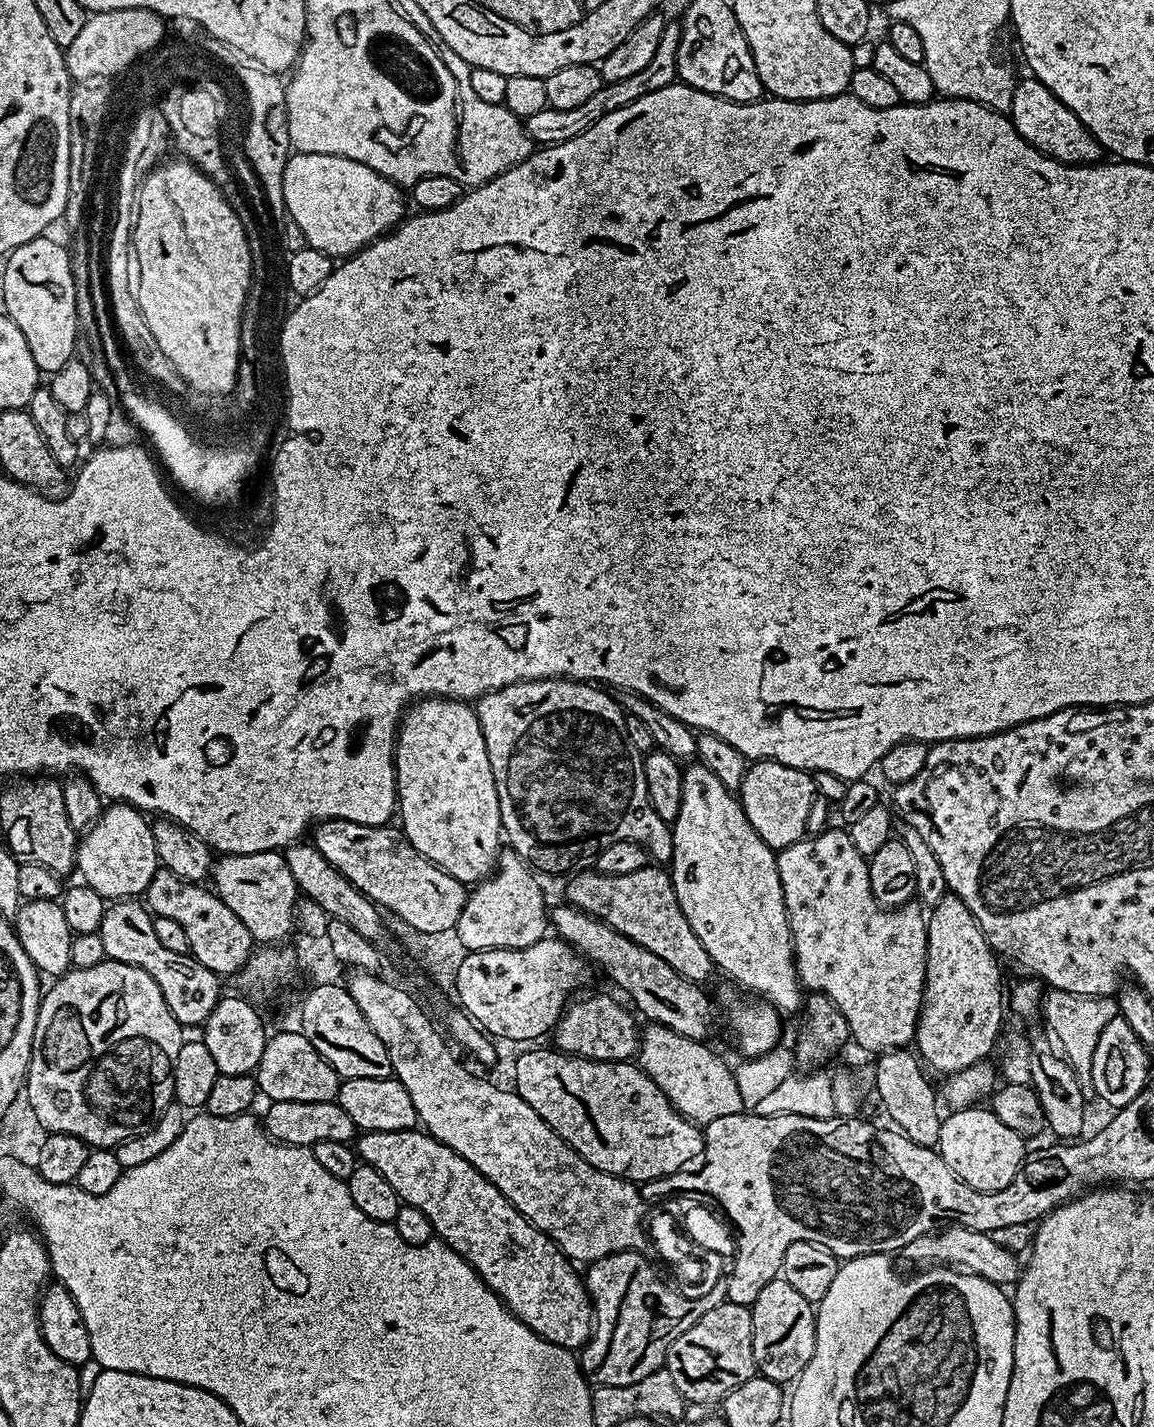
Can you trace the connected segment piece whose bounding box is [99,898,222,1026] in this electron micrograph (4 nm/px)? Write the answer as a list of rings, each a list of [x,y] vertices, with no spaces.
[[[129,898],[109,903],[104,909],[99,933],[107,959],[138,966],[146,970],[154,982],[158,982],[158,990],[162,990],[162,998],[166,998],[170,1014],[174,1014],[180,1025],[202,1026],[206,1018],[210,1018],[210,1010],[214,1010],[222,995],[221,977],[206,970],[206,966],[199,964],[188,952],[174,954],[174,950],[166,950],[166,946],[158,942],[158,934],[154,934],[152,913],[139,899]]]

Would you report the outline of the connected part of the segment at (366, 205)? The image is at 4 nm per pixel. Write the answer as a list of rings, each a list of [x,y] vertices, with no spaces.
[[[296,152],[288,157],[286,174],[282,174],[284,212],[292,216],[294,222],[298,222],[307,247],[322,250],[333,258],[350,257],[355,252],[361,252],[367,244],[389,235],[406,216],[406,211],[404,212],[406,196],[400,192],[403,192],[401,185],[379,176],[374,170],[370,170],[370,166],[362,166],[362,162],[330,154]]]

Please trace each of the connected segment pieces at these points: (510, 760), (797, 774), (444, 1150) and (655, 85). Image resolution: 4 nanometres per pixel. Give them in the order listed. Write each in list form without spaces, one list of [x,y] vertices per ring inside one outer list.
[[[551,678],[545,680],[520,680],[516,684],[511,684],[505,688],[498,688],[495,692],[487,692],[486,695],[479,697],[478,700],[478,715],[480,717],[480,729],[484,735],[485,742],[488,743],[488,757],[490,758],[490,770],[496,775],[496,789],[498,790],[498,802],[500,803],[500,814],[502,817],[502,832],[505,837],[508,836],[512,839],[510,844],[511,851],[516,852],[519,856],[524,857],[525,864],[529,868],[535,869],[537,873],[543,874],[543,872],[564,872],[568,868],[568,864],[576,864],[583,856],[589,856],[589,858],[595,858],[599,856],[600,850],[606,846],[610,846],[615,840],[625,840],[626,842],[638,842],[641,846],[648,851],[649,857],[653,861],[660,861],[658,859],[661,856],[664,858],[671,857],[672,854],[672,834],[671,831],[666,830],[666,822],[662,818],[656,816],[656,812],[652,809],[652,801],[648,798],[648,787],[646,786],[646,778],[642,775],[639,767],[632,768],[632,756],[634,757],[634,749],[630,738],[624,734],[624,717],[625,713],[620,711],[616,707],[616,701],[611,695],[608,696],[604,692],[603,687],[597,686],[595,683],[581,682],[579,680],[569,680],[567,678]]]
[[[757,760],[748,765],[738,789],[738,799],[758,838],[773,850],[779,850],[805,839],[809,831],[808,819],[818,801],[818,793],[813,773],[794,766],[782,766],[782,762]]]
[[[382,1130],[381,1132],[360,1132],[358,1139],[354,1144],[354,1151],[361,1161],[369,1164],[374,1170],[378,1170],[378,1174],[382,1174],[382,1178],[386,1178],[386,1182],[390,1182],[390,1186],[394,1186],[394,1194],[398,1194],[398,1198],[407,1207],[422,1210],[422,1214],[426,1214],[426,1218],[430,1218],[430,1226],[433,1233],[439,1239],[448,1244],[459,1256],[472,1267],[476,1273],[482,1278],[482,1282],[486,1282],[486,1286],[496,1296],[500,1297],[500,1301],[504,1303],[509,1310],[523,1324],[530,1326],[530,1330],[537,1332],[542,1338],[546,1338],[550,1343],[557,1344],[569,1350],[583,1349],[586,1341],[592,1337],[592,1326],[594,1323],[594,1301],[588,1294],[585,1281],[575,1272],[573,1261],[565,1256],[563,1250],[559,1248],[542,1230],[538,1230],[534,1225],[526,1219],[517,1208],[515,1208],[506,1197],[502,1194],[502,1190],[498,1190],[498,1186],[494,1186],[494,1182],[490,1182],[481,1172],[474,1170],[474,1166],[470,1166],[470,1162],[466,1162],[466,1158],[462,1158],[462,1154],[454,1154],[454,1150],[450,1150],[450,1146],[446,1146],[442,1142],[438,1142],[432,1136],[423,1130]]]
[[[665,23],[662,42],[658,46],[658,51],[655,52],[653,60],[646,65],[646,70],[634,74],[634,78],[626,78],[626,82],[605,84],[598,90],[598,94],[594,94],[582,106],[574,106],[574,110],[554,110],[546,107],[538,110],[538,114],[530,114],[524,120],[524,128],[527,130],[533,145],[551,146],[566,142],[570,138],[578,138],[578,134],[582,134],[587,128],[594,126],[594,122],[598,122],[598,118],[606,118],[606,114],[610,114],[614,110],[622,110],[622,106],[630,106],[630,102],[638,102],[638,98],[650,94],[654,90],[662,90],[666,86],[677,83],[676,51],[679,41],[679,23]]]

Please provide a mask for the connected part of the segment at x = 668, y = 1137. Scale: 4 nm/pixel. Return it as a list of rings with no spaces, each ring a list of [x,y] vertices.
[[[532,1046],[529,1052],[524,1052],[516,1060],[516,1084],[514,1084],[515,1092],[527,1102],[531,1108],[538,1114],[538,1118],[542,1118],[542,1122],[549,1124],[551,1128],[562,1139],[578,1153],[583,1160],[590,1166],[594,1166],[598,1170],[602,1170],[611,1176],[620,1176],[624,1180],[633,1182],[647,1182],[649,1180],[660,1180],[663,1176],[669,1176],[675,1172],[681,1171],[685,1166],[691,1165],[704,1151],[704,1134],[703,1131],[692,1121],[673,1106],[666,1098],[666,1094],[662,1090],[658,1090],[658,1086],[654,1081],[644,1073],[644,1069],[632,1062],[617,1062],[614,1060],[586,1060],[579,1056],[565,1054],[559,1050],[551,1050],[547,1052],[544,1048],[536,1048],[540,1046]]]

